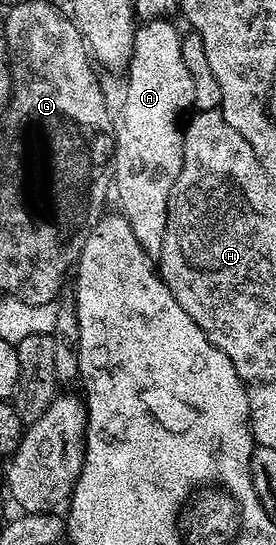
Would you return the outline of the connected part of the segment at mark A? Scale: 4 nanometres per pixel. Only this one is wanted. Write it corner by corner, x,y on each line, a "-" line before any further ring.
155,18
152,22
137,25
132,45
132,58
128,62
126,71
128,83
124,86
124,99
120,102
120,111
115,111
114,114
116,136
114,198
120,201
119,213
130,224
130,232
134,232
134,240
138,240
138,244
149,256
159,255
162,248
162,236
166,234
170,192
174,180
178,180
178,172
182,172
185,132
182,123
193,109
194,100
194,80
190,80
190,71
186,69
186,64
182,60
180,43
182,34
170,23
171,21
163,18

